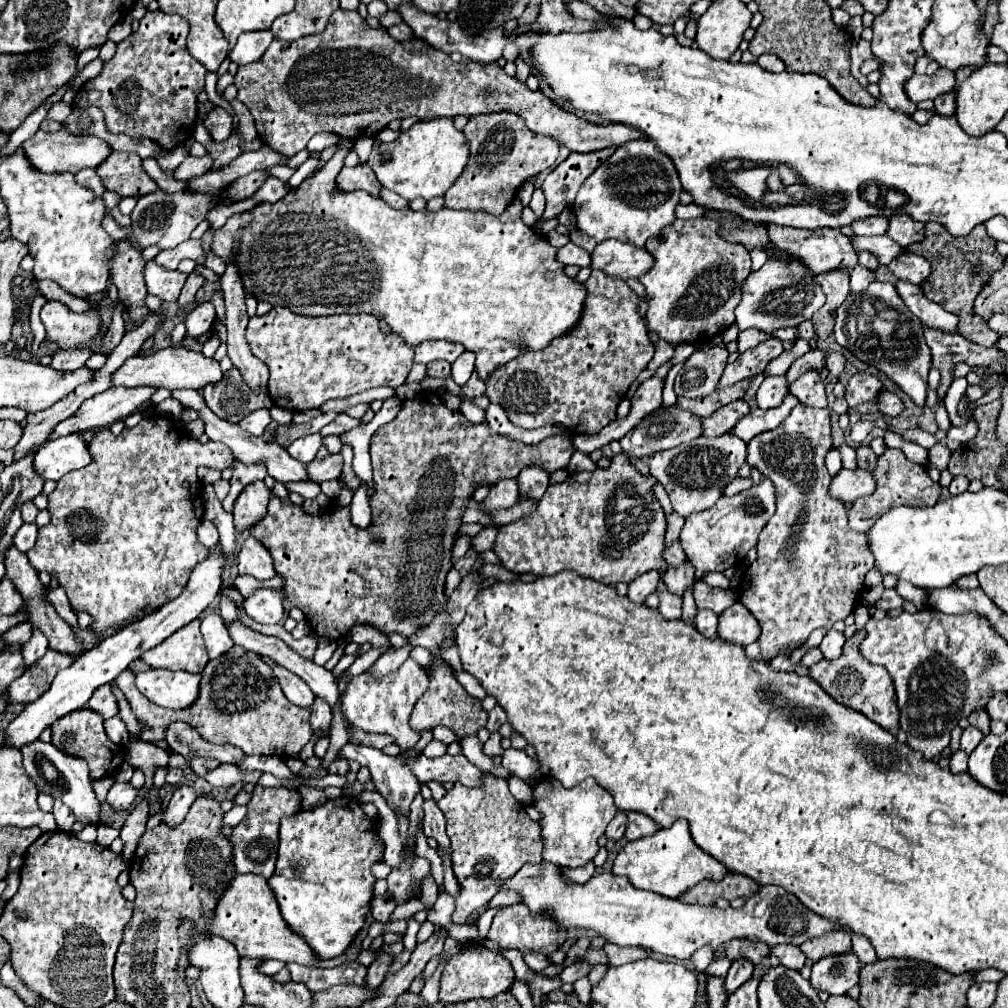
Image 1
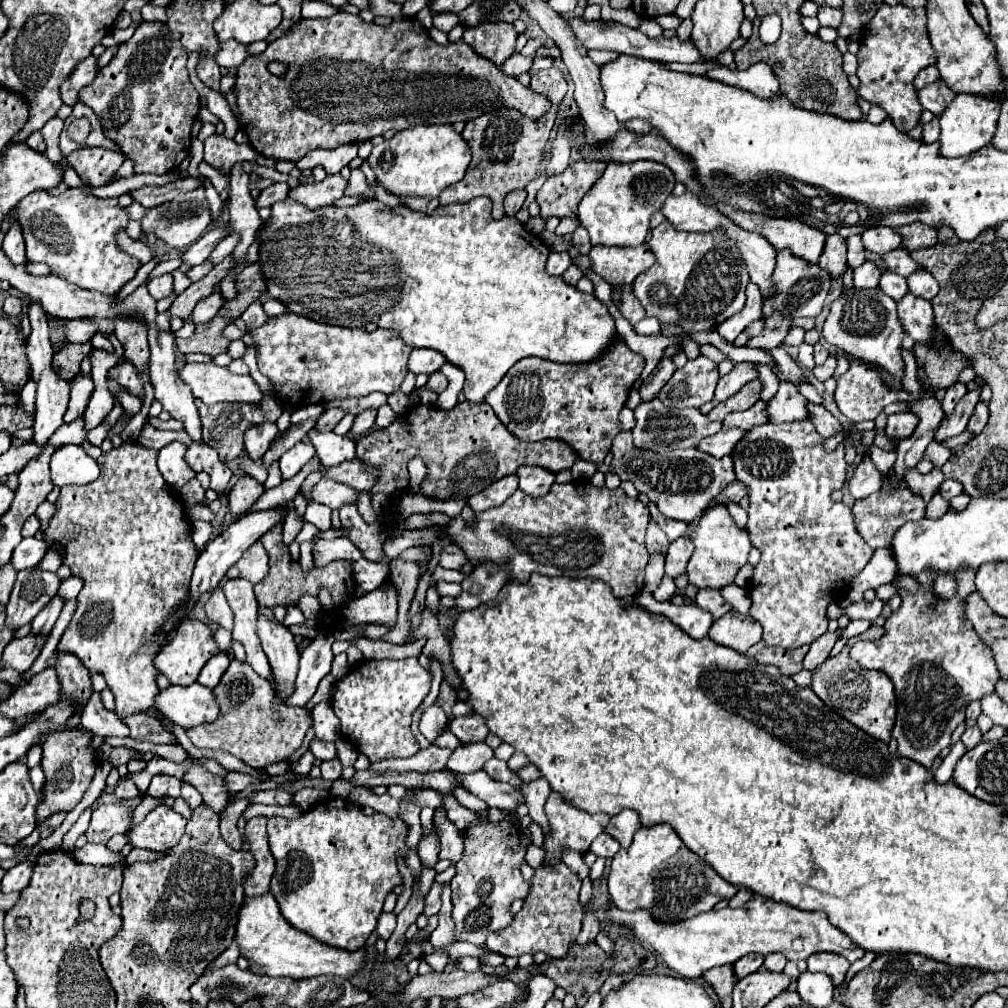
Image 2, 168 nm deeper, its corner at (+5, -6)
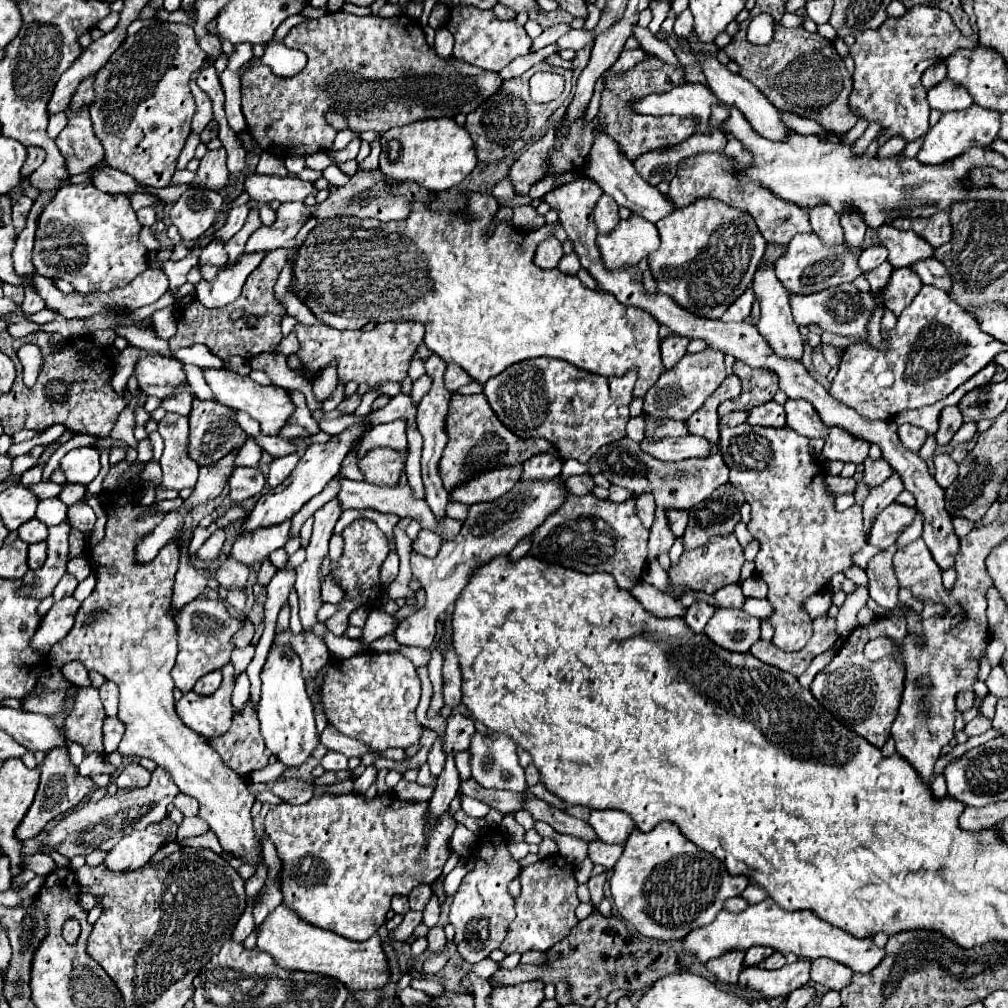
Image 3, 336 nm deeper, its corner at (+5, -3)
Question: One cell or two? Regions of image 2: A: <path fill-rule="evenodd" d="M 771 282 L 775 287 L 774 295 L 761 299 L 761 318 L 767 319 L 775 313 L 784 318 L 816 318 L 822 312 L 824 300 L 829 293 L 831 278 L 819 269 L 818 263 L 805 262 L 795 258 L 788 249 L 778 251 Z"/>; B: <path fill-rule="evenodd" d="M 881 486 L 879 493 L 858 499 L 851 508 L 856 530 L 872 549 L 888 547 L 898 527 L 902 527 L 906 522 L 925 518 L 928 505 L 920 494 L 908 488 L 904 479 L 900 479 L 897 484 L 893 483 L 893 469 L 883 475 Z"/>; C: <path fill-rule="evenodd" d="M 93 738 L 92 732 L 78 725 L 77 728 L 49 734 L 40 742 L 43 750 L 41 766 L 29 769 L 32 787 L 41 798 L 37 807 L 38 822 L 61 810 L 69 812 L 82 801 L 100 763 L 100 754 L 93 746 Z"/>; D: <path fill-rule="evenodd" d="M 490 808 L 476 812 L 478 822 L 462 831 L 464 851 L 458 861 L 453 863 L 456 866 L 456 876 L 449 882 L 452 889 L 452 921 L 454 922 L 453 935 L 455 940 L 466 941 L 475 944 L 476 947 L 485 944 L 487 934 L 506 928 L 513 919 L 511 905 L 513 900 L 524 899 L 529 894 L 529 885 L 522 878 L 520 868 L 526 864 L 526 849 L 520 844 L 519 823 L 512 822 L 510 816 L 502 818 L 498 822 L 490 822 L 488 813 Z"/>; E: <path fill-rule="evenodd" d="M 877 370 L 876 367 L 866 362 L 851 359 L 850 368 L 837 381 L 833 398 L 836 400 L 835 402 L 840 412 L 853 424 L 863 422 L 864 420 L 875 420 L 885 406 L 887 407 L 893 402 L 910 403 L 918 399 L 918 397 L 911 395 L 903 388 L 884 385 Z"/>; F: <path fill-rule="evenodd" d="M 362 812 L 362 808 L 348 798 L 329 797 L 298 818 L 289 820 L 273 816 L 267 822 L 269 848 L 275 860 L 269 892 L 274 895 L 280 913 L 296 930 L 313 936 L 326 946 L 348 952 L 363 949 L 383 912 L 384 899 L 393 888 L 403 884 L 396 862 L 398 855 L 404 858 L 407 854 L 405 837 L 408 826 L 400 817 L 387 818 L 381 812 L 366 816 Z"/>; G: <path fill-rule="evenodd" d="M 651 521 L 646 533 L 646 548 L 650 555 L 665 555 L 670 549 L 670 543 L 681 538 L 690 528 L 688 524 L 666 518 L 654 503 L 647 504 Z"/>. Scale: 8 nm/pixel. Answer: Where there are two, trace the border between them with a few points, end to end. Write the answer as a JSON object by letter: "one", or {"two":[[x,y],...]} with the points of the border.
{"A":"one","B":"one","C":{"two":[[41,766],[45,777],[41,798]]},"D":"one","E":"one","F":"one","G":{"two":[[651,521],[662,530],[670,542]]}}

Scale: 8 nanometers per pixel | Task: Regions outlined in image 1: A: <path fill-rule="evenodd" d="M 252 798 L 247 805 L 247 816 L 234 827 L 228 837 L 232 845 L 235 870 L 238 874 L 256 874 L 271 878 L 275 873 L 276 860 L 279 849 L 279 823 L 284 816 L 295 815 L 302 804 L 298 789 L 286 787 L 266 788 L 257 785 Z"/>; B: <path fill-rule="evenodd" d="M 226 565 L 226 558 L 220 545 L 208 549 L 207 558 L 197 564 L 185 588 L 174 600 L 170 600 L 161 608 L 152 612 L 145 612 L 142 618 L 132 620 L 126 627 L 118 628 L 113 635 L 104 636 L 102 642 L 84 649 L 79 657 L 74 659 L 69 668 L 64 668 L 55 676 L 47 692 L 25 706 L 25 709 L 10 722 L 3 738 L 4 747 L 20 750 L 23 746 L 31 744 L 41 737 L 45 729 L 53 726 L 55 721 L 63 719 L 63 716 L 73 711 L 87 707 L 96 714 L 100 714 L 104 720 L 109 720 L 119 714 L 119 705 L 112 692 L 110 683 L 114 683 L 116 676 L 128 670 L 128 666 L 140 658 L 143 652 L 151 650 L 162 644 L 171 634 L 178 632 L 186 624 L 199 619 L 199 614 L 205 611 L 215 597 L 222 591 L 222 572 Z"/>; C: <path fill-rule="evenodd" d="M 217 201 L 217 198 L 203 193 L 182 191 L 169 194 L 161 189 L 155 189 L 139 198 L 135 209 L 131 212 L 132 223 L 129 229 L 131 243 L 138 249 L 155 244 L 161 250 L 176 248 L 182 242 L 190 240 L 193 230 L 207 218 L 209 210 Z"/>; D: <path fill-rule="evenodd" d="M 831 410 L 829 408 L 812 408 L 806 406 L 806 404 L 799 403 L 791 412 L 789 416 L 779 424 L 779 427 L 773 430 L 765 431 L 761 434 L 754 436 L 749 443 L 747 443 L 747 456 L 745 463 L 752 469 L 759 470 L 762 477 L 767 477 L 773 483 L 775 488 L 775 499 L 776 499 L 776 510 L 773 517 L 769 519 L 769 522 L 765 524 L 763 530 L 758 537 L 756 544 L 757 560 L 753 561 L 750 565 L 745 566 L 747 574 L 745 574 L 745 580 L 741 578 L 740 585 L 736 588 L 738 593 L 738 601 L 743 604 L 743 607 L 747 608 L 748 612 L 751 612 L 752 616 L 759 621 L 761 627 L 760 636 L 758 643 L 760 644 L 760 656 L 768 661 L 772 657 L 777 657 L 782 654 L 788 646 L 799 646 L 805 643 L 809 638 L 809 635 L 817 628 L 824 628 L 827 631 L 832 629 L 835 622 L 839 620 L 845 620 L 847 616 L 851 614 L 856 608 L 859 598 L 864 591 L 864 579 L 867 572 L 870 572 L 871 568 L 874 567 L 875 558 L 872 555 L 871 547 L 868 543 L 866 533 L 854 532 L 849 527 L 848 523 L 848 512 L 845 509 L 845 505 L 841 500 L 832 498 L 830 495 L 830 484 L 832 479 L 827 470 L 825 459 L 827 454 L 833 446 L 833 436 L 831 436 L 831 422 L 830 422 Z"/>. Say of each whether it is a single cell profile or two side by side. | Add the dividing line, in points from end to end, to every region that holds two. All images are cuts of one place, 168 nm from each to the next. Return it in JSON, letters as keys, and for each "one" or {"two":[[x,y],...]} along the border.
{"A":"one","B":{"two":[[109,684],[101,685],[86,701],[86,706]]},"C":"one","D":"one"}

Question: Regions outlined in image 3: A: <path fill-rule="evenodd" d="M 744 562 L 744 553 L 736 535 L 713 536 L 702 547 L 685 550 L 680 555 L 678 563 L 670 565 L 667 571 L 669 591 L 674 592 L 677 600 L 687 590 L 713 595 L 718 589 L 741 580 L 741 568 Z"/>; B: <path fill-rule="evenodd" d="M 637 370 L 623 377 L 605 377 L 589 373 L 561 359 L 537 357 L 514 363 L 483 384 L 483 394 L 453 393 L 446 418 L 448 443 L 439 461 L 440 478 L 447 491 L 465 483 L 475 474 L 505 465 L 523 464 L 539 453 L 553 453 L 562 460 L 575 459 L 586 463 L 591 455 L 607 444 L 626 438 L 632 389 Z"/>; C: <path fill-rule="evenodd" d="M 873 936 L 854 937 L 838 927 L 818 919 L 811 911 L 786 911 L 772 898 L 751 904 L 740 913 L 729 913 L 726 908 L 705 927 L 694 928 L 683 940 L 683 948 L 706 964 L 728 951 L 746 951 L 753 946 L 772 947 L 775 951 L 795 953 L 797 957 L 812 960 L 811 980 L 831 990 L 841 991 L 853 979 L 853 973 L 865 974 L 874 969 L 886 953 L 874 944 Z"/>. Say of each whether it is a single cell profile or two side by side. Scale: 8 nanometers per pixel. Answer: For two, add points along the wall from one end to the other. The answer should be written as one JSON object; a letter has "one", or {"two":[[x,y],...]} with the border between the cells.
{"A":"one","B":{"two":[[483,394],[495,416],[507,428],[522,438],[544,438],[558,455]]},"C":{"two":[[812,960],[821,957],[831,958],[847,966],[853,972]]}}

